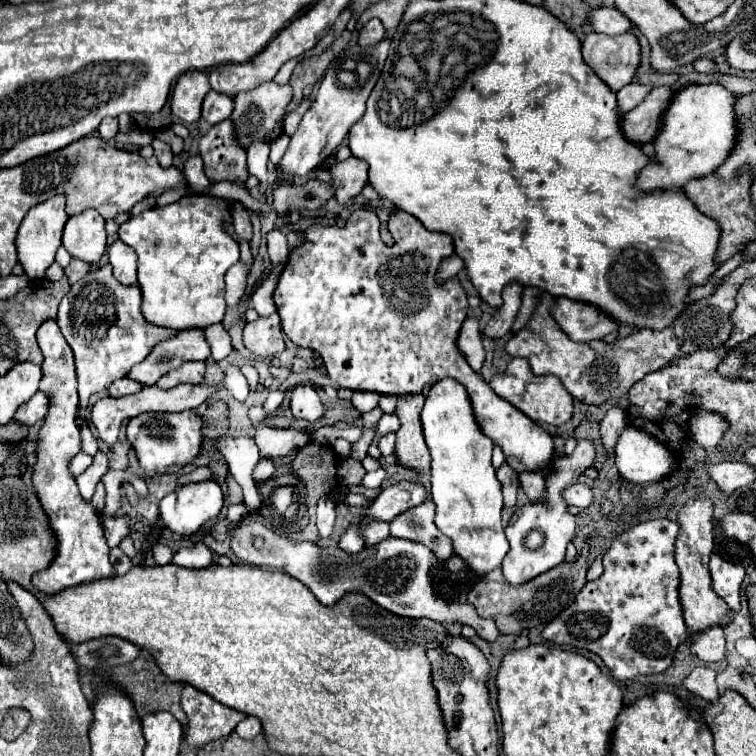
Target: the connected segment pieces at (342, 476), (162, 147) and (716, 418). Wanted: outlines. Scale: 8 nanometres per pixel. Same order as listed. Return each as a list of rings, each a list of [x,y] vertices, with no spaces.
[[[343,459],[343,461],[339,463],[339,469],[337,469],[337,479],[339,479],[339,483],[343,483],[343,485],[359,485],[363,475],[365,475],[365,469],[363,469],[361,461]]]
[[[159,139],[153,141],[153,149],[155,149],[155,157],[157,161],[163,165],[163,167],[169,167],[171,161],[173,161],[173,153],[171,153],[171,147]]]
[[[697,411],[689,423],[689,435],[695,443],[705,447],[715,447],[727,429],[727,421],[717,413]]]

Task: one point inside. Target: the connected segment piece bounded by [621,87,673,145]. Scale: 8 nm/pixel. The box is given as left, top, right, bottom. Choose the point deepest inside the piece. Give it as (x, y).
(641, 125)

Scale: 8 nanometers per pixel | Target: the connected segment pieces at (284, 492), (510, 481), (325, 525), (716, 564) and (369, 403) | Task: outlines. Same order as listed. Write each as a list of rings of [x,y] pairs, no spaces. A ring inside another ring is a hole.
[[[291,486],[277,487],[277,489],[271,493],[271,501],[273,501],[275,509],[283,515],[283,513],[285,513],[283,509],[287,509],[287,507],[293,503],[295,496],[295,490]]]
[[[501,465],[497,469],[497,479],[501,483],[501,489],[503,489],[503,507],[515,507],[515,495],[517,495],[517,489],[519,489],[519,479],[517,479],[517,471],[513,471],[509,465]]]
[[[323,495],[317,503],[317,529],[321,537],[329,537],[335,521],[335,503],[329,495]]]
[[[711,553],[711,561],[709,561],[709,571],[711,571],[711,579],[713,579],[713,591],[733,609],[739,611],[741,603],[739,603],[739,589],[745,577],[745,569],[741,565],[729,563],[725,561],[719,553]]]
[[[355,391],[353,397],[351,397],[351,403],[353,403],[353,407],[355,407],[359,413],[367,413],[367,411],[371,411],[371,409],[377,407],[379,397],[381,397],[381,395],[369,395],[369,393]]]

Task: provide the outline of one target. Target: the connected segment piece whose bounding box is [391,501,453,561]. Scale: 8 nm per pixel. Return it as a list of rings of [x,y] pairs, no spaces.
[[[425,501],[423,505],[397,515],[397,519],[391,521],[391,535],[429,545],[439,561],[449,559],[453,555],[451,541],[445,535],[441,535],[433,517],[435,517],[433,501]]]

